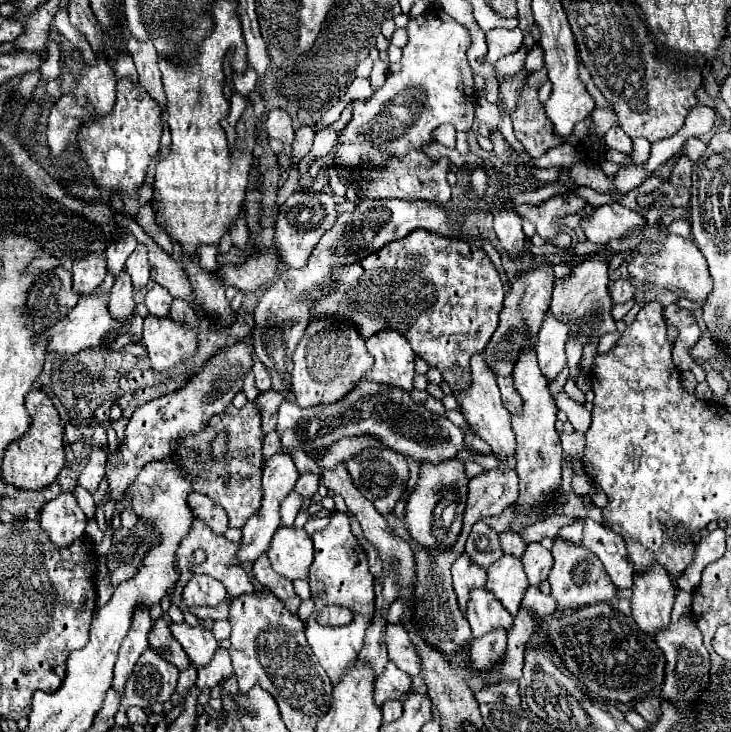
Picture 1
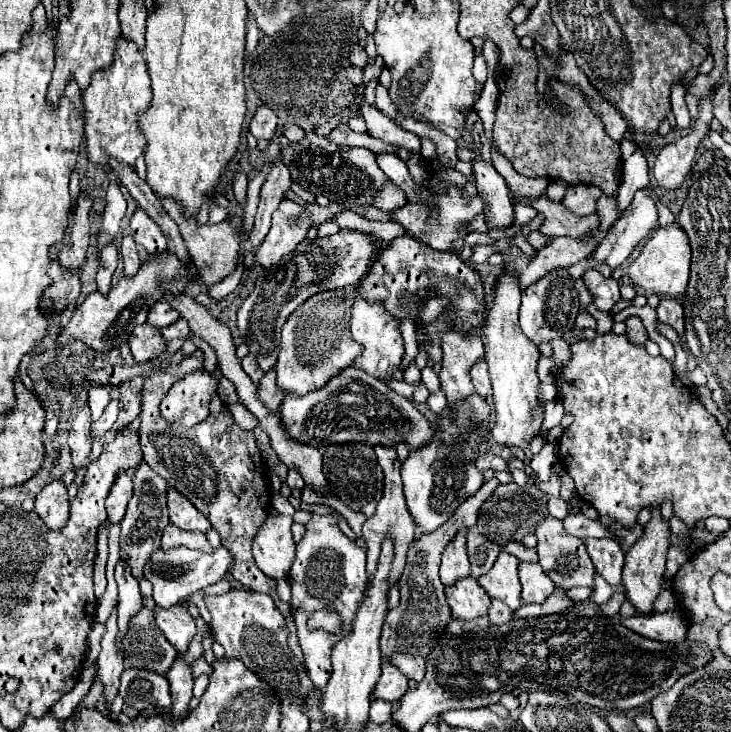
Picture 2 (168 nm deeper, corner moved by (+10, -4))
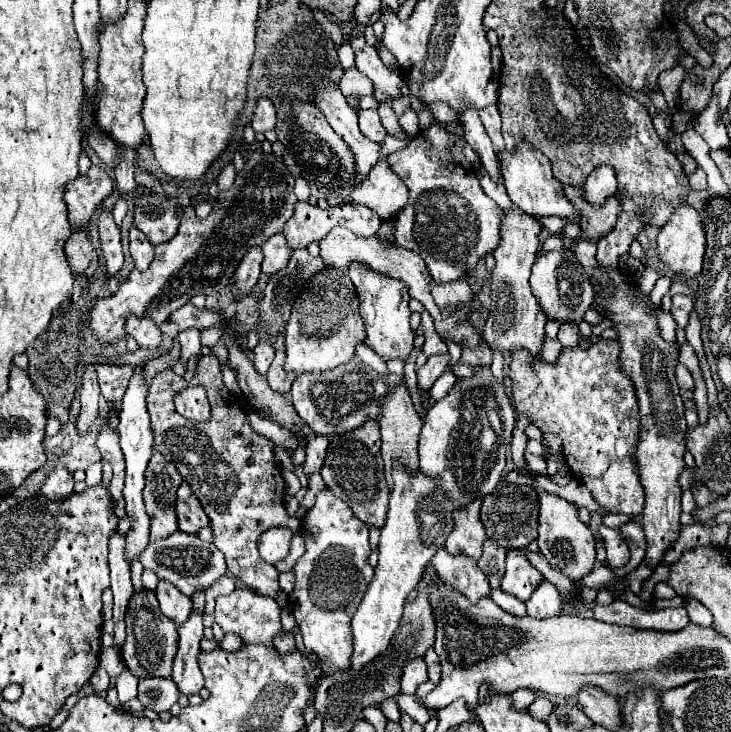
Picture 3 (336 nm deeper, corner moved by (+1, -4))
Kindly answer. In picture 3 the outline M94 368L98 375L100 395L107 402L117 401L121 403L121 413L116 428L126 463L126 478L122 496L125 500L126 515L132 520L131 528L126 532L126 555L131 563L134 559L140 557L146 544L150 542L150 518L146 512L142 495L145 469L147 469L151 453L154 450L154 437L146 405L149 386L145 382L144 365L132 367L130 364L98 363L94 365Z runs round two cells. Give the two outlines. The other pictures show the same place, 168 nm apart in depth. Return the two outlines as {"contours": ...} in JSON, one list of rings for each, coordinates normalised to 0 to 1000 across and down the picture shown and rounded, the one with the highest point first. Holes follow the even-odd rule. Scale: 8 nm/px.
{"contours":[[[[134,496],[129,499],[129,503],[134,512],[137,540],[146,549],[153,551],[160,548],[166,551],[183,501],[178,497],[157,499]]],[[[197,499],[183,500],[171,540],[166,545],[166,564],[159,581],[166,616],[170,620],[172,633],[172,653],[170,656],[167,678],[170,678],[171,683],[172,704],[181,710],[179,721],[172,727],[172,758],[178,769],[192,761],[196,751],[198,751],[200,743],[205,740],[205,708],[200,699],[194,676],[198,641],[201,641],[207,619],[211,615],[211,597],[200,553],[202,533],[204,527],[198,522]]]]}

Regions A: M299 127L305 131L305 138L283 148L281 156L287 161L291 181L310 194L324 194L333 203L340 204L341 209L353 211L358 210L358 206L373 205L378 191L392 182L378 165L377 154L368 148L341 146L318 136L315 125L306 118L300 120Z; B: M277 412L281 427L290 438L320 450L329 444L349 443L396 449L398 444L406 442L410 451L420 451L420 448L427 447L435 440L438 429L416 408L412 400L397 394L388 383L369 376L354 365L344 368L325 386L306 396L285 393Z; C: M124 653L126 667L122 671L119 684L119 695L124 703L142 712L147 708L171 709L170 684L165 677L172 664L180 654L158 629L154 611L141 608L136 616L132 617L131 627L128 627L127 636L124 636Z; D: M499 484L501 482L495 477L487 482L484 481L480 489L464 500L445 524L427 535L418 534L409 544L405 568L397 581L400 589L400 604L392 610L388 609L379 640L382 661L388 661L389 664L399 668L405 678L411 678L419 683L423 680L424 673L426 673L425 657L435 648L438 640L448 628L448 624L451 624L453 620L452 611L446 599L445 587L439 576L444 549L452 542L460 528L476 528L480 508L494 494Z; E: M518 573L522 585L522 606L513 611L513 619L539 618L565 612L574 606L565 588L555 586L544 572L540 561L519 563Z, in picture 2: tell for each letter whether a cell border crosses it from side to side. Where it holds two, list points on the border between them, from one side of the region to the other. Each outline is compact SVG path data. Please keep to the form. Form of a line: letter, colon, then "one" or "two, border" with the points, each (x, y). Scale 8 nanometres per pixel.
A: one
B: one
C: two, border (126, 666), (142, 667), (164, 675)
D: two, border (424, 657), (418, 654), (396, 651), (387, 660)
E: two, border (555, 586), (553, 591), (542, 601), (523, 603)

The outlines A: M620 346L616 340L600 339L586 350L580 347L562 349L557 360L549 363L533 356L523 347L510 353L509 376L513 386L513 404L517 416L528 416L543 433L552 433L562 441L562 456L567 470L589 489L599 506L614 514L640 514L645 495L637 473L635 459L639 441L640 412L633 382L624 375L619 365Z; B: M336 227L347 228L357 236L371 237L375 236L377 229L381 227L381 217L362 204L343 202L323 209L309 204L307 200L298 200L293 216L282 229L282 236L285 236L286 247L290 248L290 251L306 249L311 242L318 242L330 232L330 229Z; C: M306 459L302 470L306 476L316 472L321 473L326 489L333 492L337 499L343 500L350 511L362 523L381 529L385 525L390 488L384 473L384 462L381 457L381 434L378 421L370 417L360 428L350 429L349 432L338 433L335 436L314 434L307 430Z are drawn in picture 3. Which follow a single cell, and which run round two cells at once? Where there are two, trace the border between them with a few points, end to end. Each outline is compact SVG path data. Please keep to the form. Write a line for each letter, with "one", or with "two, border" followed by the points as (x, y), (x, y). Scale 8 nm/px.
A: one
B: one
C: two, border (330, 437), (325, 454), (320, 471)

